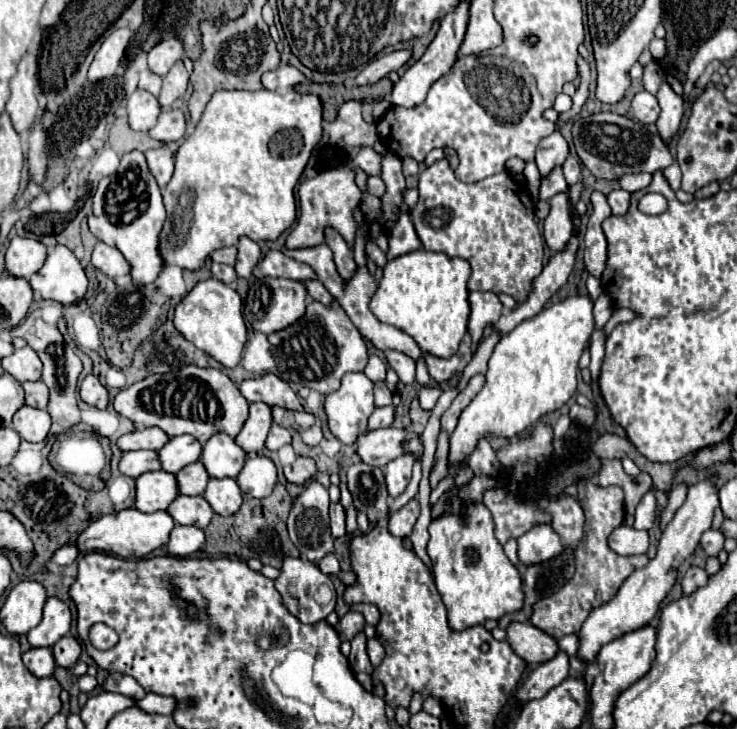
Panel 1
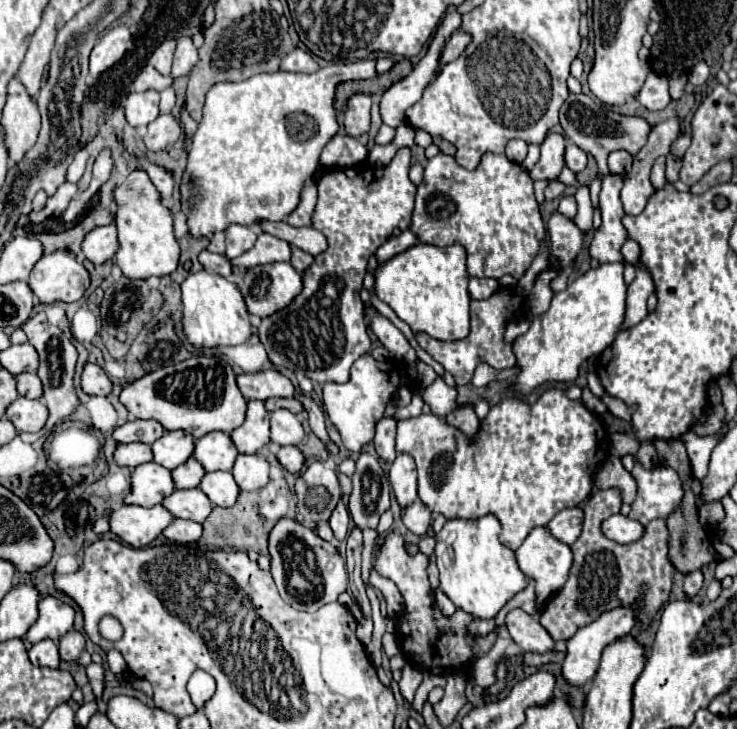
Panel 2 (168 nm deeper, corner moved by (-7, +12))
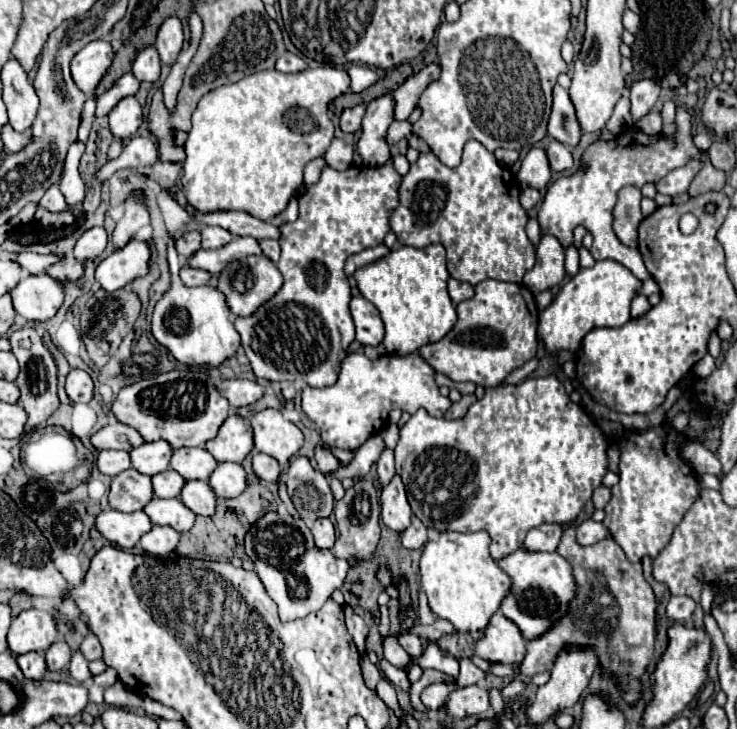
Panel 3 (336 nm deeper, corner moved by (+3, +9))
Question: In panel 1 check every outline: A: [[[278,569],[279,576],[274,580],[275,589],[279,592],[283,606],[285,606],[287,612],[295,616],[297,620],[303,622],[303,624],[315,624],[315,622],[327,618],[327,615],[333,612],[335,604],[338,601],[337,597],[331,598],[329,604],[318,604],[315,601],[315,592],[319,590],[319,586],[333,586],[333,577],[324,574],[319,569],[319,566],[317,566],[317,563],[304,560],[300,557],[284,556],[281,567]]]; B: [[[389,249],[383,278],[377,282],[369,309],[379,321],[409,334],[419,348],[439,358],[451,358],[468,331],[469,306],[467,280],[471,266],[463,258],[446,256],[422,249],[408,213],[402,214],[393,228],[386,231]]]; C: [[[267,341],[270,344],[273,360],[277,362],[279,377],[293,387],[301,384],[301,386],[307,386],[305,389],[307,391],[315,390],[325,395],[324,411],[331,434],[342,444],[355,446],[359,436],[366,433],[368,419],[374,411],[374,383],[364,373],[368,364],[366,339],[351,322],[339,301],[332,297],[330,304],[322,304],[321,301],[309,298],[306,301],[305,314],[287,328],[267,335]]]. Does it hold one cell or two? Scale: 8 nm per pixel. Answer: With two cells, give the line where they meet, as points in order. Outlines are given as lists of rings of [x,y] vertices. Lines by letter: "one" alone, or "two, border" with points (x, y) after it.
A: one
B: two, border (421, 249), (408, 251), (388, 260)
C: two, border (363, 372), (347, 372), (341, 378), (338, 388), (325, 396)

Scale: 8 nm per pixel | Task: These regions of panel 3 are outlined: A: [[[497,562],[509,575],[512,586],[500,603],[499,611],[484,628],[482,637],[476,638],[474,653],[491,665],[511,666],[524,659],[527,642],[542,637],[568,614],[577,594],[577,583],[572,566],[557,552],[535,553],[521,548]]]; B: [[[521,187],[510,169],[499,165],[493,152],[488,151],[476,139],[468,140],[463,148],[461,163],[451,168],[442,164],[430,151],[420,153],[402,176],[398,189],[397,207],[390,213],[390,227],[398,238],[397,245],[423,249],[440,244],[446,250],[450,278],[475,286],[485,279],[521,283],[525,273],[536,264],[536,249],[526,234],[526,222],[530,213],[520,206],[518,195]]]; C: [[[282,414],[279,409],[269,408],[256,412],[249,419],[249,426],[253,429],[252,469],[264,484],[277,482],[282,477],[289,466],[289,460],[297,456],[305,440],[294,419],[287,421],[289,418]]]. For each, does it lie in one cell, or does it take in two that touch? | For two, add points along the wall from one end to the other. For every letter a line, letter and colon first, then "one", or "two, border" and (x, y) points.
A: two, border (499, 610), (514, 625), (527, 641)
B: one
C: two, border (254, 451), (269, 454), (283, 471)

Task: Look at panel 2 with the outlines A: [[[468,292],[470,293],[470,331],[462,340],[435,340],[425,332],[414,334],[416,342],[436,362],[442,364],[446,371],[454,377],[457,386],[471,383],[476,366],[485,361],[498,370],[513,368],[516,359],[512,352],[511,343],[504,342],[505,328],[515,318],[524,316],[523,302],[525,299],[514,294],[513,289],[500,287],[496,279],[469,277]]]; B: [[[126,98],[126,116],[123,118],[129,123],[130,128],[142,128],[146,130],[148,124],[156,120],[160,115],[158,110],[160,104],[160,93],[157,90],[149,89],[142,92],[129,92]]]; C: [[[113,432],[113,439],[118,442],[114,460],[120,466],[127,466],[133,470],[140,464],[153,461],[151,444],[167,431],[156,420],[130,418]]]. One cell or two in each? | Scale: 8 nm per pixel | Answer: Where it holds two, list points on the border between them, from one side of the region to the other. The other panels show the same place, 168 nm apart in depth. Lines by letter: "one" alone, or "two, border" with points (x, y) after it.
A: two, border (500, 288), (488, 298), (471, 299)
B: one
C: two, border (118, 443), (141, 441), (150, 445)

